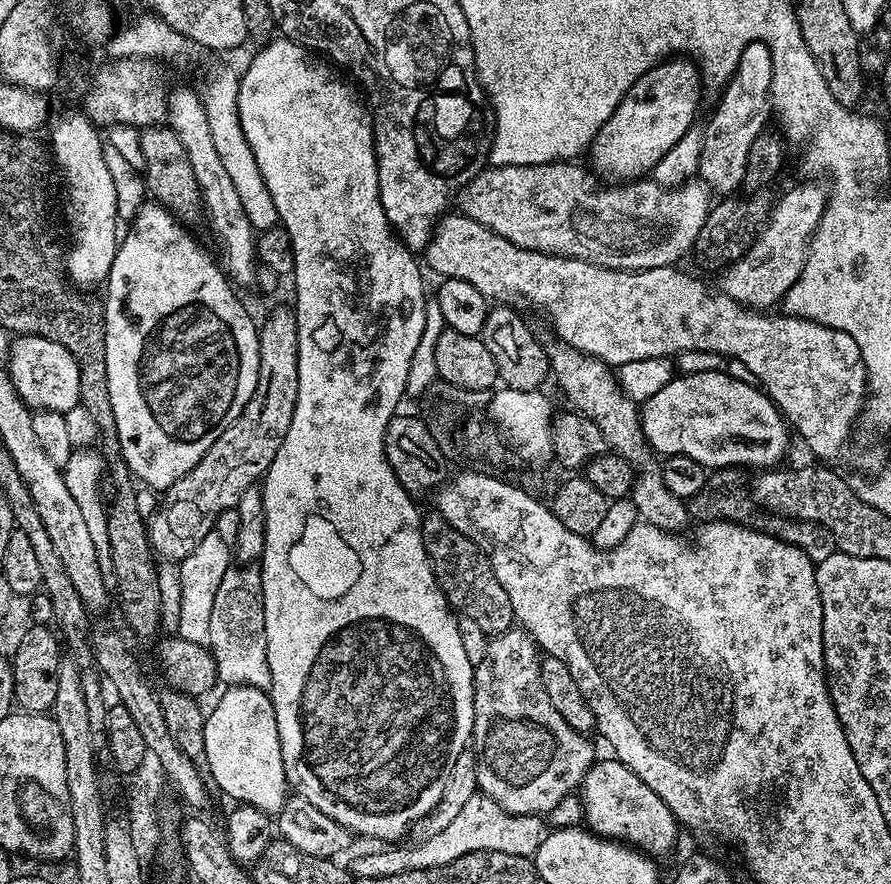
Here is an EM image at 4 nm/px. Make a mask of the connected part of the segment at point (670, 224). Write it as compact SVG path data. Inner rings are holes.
M553 162L504 164L500 168L489 166L460 192L459 211L474 222L482 222L482 226L494 230L494 234L502 234L502 238L506 238L506 242L514 242L514 246L574 258L603 268L619 268L625 272L676 266L687 252L689 255L695 249L698 230L702 230L702 222L706 222L710 207L710 189L699 179L690 179L677 188L664 188L651 178L616 186L620 188L603 188L599 184L601 181L587 167L579 168L578 165L576 162Z

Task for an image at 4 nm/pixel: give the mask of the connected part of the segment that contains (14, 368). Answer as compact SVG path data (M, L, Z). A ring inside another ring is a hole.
M37 336L13 339L8 354L8 373L12 375L16 392L29 408L63 414L77 411L80 402L80 371L74 354L70 354L66 346L58 346L58 342Z

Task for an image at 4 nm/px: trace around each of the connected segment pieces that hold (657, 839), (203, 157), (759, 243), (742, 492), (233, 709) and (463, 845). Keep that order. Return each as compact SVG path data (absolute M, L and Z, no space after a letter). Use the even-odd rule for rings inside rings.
M597 759L586 774L582 785L584 804L583 823L597 836L635 846L639 851L661 858L676 844L676 835L682 832L674 814L638 774L634 774L621 760Z
M195 87L176 88L167 93L168 115L167 127L178 134L178 142L186 150L186 158L190 158L190 166L194 169L194 178L198 178L198 190L202 212L208 216L208 224L220 243L220 252L224 255L222 267L231 283L241 289L257 283L258 261L256 259L256 238L250 218L246 218L246 210L242 210L242 198L238 198L238 189L226 171L226 166L214 146L214 138L210 134L210 122L206 122L206 110L200 101L200 93Z
M800 184L790 189L777 204L775 201L764 227L756 233L755 240L748 247L748 253L723 269L719 277L719 291L753 310L768 310L771 304L779 305L790 286L794 286L802 274L802 266L808 257L808 245L816 233L825 203L825 189L820 189L816 184Z
M739 467L715 469L702 486L702 490L698 490L698 494L694 494L686 501L689 517L696 522L729 520L732 524L746 524L749 528L776 536L790 546L798 546L812 559L815 565L826 562L826 558L830 558L830 554L838 551L830 530L826 530L820 524L809 520L791 520L788 516L774 516L770 512L757 510L749 489L746 487L746 480L744 484L740 472Z
M233 684L223 689L220 701L213 706L204 718L206 754L204 764L207 775L215 784L237 803L254 805L269 814L279 813L288 797L282 750L278 738L278 722L274 714L272 697L263 687L250 684Z
M477 794L470 798L470 802L466 802L466 806L462 806L458 818L454 818L454 822L450 822L450 826L446 826L446 830L442 830L442 834L434 834L434 838L419 841L415 847L417 854L420 855L420 860L418 860L419 867L433 868L434 866L449 864L454 862L454 858L462 858L466 854L477 852L478 850L498 850L502 854L514 854L515 856L532 858L535 857L538 846L544 841L545 835L546 824L541 817L515 816L506 810L502 810L502 806L498 806L498 802L494 802L488 796Z

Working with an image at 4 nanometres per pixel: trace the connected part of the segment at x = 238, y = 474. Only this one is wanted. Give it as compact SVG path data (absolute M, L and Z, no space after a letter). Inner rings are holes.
M291 307L276 308L264 324L259 325L260 365L258 386L254 386L250 402L238 414L238 418L206 450L206 454L178 482L163 489L164 501L160 509L147 521L148 543L157 557L168 562L179 562L198 546L206 534L216 527L218 514L227 508L235 508L245 491L255 485L268 471L278 446L290 430L294 418L294 406L298 398L298 330L296 313Z

